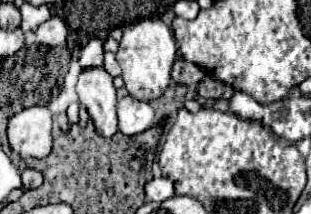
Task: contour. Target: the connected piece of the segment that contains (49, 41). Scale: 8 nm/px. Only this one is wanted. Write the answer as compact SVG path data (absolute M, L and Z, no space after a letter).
M59 16L49 18L47 22L43 22L37 32L35 32L35 42L37 44L45 44L45 46L61 46L65 44L65 36L67 36L67 26Z

